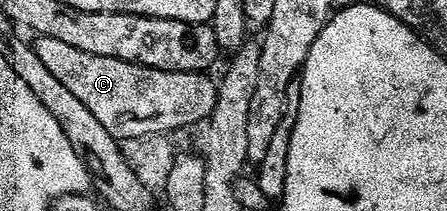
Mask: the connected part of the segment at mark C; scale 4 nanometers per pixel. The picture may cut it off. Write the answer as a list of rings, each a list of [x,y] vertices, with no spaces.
[[[37,37],[35,48],[39,59],[47,66],[47,71],[71,91],[71,95],[76,95],[111,131],[111,135],[122,142],[132,137],[159,136],[161,134],[173,135],[176,129],[185,129],[188,125],[197,125],[208,122],[215,111],[217,101],[218,84],[212,82],[208,75],[204,73],[172,73],[171,71],[159,71],[151,67],[143,67],[135,63],[127,63],[119,59],[103,59],[95,55],[87,55],[75,47],[70,47],[68,43],[62,43],[60,39],[47,39]]]

